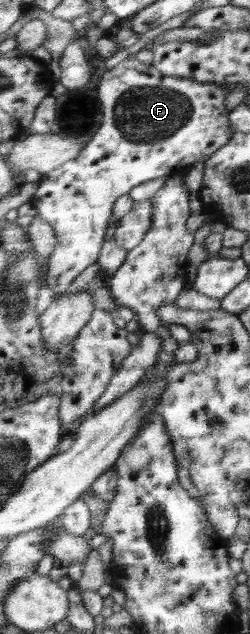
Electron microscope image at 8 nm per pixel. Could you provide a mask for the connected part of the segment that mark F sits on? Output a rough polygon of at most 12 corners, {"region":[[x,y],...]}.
{"region":[[126,58],[102,123],[30,201],[61,295],[114,203],[232,139],[230,91]]}

